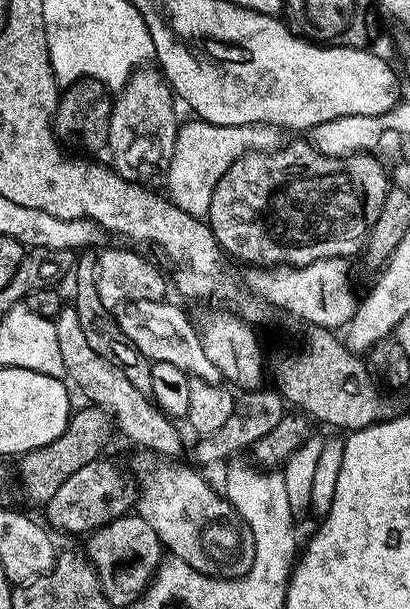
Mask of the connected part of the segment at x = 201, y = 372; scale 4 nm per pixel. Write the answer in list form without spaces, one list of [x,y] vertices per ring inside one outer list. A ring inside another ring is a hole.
[[[150,301],[144,308],[129,307],[129,312],[119,317],[120,328],[133,344],[150,362],[176,364],[176,368],[186,371],[191,378],[199,378],[211,384],[219,381],[220,375],[215,364],[208,360],[204,352],[202,335],[197,325],[192,324],[187,314],[174,304],[165,301]]]

